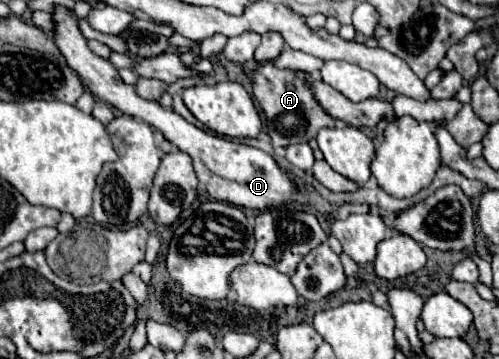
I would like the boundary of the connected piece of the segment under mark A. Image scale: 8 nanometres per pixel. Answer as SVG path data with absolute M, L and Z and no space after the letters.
M272 61L262 63L256 69L256 77L252 81L252 91L258 103L266 113L268 135L272 137L274 147L286 147L292 143L308 143L318 135L322 127L334 127L334 119L320 107L308 81L298 77L294 69L278 69Z

